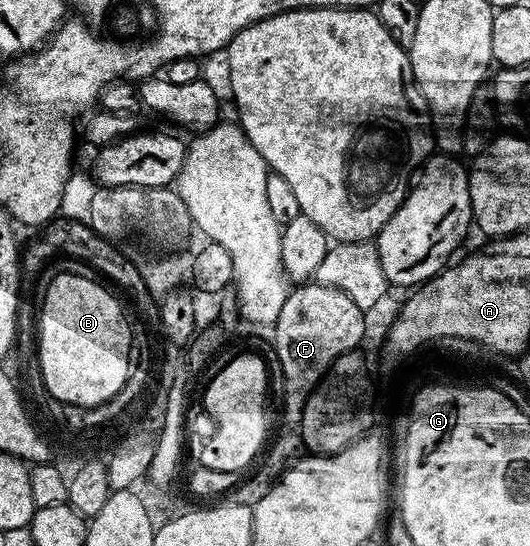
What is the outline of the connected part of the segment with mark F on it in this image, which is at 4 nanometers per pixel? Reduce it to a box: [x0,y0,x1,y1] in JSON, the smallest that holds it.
[271,280,366,420]

